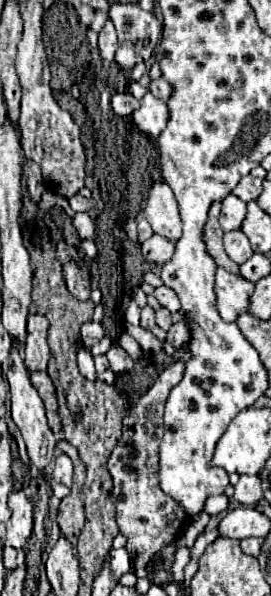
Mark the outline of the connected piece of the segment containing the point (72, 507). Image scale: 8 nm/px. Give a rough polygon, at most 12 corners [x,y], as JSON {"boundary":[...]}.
{"boundary":[[67,441],[61,451],[75,465],[71,493],[61,499],[61,535],[77,545],[83,529],[85,465]]}

